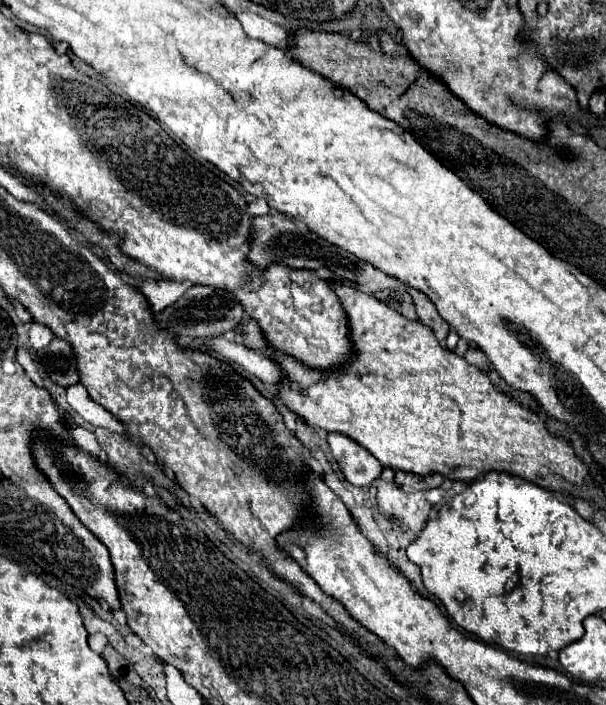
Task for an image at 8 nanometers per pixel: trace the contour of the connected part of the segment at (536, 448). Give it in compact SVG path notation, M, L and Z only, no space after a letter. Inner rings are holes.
M335 284L335 292L347 312L351 338L355 344L353 362L347 364L347 368L339 368L339 372L321 374L317 370L309 370L291 356L269 350L255 320L251 320L243 330L245 344L275 360L285 372L287 384L281 386L279 396L295 414L303 416L317 428L341 432L353 438L355 442L363 444L363 448L367 448L383 466L393 470L403 470L417 476L441 474L449 480L467 484L471 484L477 474L499 470L521 476L545 490L579 498L577 492L571 492L571 484L583 482L589 472L587 464L575 454L567 438L551 434L545 422L541 422L533 410L523 408L519 402L499 392L483 370L469 364L463 356L443 348L439 340L435 340L431 328L419 324L419 320L411 322L403 314L381 304L371 294L347 288L343 284Z

